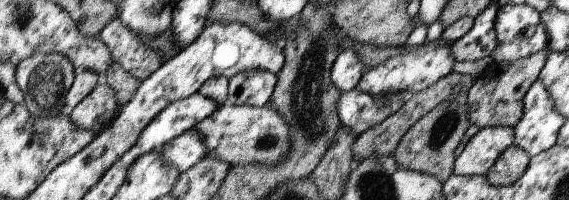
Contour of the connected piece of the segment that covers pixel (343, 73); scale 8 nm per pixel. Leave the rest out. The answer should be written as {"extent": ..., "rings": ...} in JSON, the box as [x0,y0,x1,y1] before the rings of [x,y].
{"extent":[331,48,368,92],"rings":[[[344,48],[337,55],[331,69],[331,82],[341,92],[352,91],[356,89],[360,78],[368,71],[368,66],[364,66],[364,63],[358,56],[357,50]]]}

